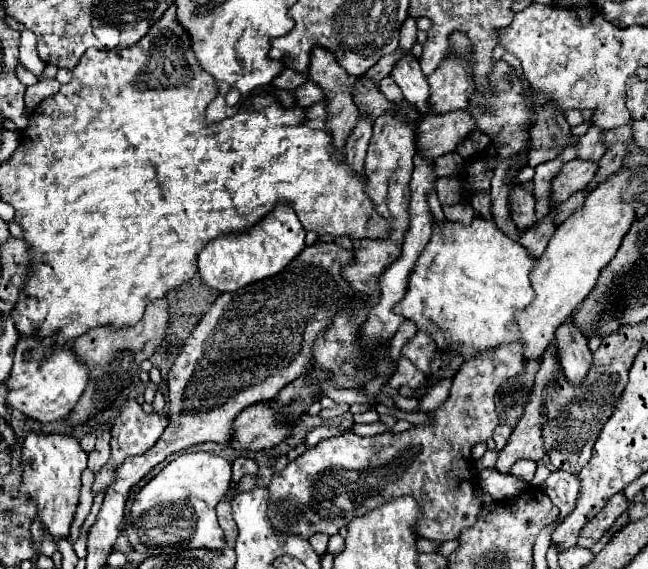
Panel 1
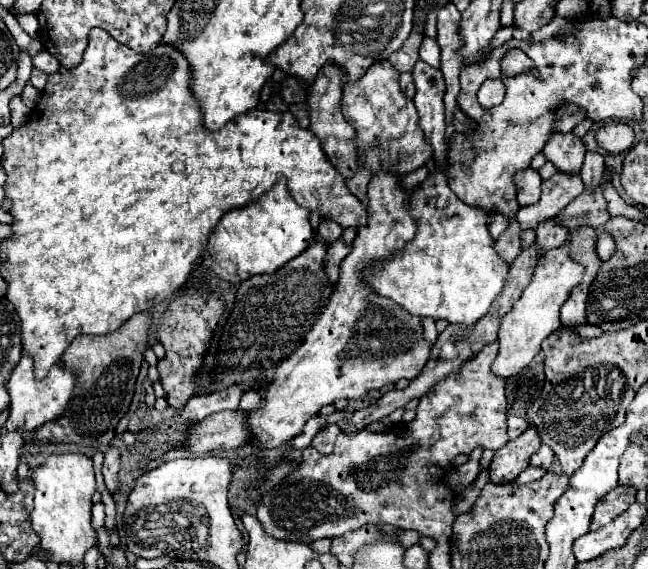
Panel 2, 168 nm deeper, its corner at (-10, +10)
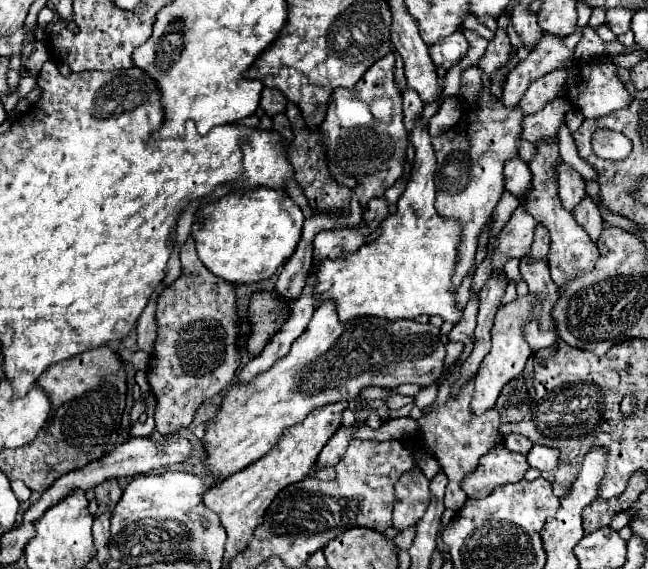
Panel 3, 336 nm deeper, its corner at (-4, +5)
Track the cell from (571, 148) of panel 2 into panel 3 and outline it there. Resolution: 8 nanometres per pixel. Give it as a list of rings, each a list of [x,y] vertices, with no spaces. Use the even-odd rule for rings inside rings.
[[[562,160],[556,162],[556,186],[558,198],[566,210],[572,210],[582,200],[582,194],[586,194],[582,176]]]

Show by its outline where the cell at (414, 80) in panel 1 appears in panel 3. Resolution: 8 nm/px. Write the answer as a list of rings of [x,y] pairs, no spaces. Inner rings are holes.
[[[422,116],[416,118],[410,140],[416,150],[416,164],[412,178],[398,200],[396,214],[384,218],[380,236],[372,244],[364,244],[356,254],[344,254],[340,260],[322,260],[316,270],[316,304],[332,298],[338,304],[338,316],[342,322],[356,316],[398,320],[426,314],[458,324],[464,318],[464,312],[458,308],[456,286],[452,284],[458,248],[462,242],[462,224],[454,218],[442,218],[434,208],[436,158],[428,126],[422,124]]]

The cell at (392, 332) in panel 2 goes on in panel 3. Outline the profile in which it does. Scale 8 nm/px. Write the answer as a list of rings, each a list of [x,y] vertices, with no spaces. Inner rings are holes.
[[[322,302],[320,308],[316,308],[304,334],[292,344],[290,352],[284,358],[280,358],[268,372],[256,376],[250,384],[232,384],[230,390],[224,394],[220,410],[208,424],[206,436],[202,440],[208,452],[206,468],[220,480],[234,472],[240,472],[242,468],[268,454],[278,444],[282,432],[302,422],[308,412],[334,402],[354,402],[360,398],[360,392],[364,388],[378,386],[392,390],[406,382],[416,386],[428,386],[440,376],[446,356],[444,344],[438,334],[440,328],[432,324],[418,324],[414,320],[386,320],[378,316],[368,316],[354,318],[350,322],[340,322],[336,302]]]

